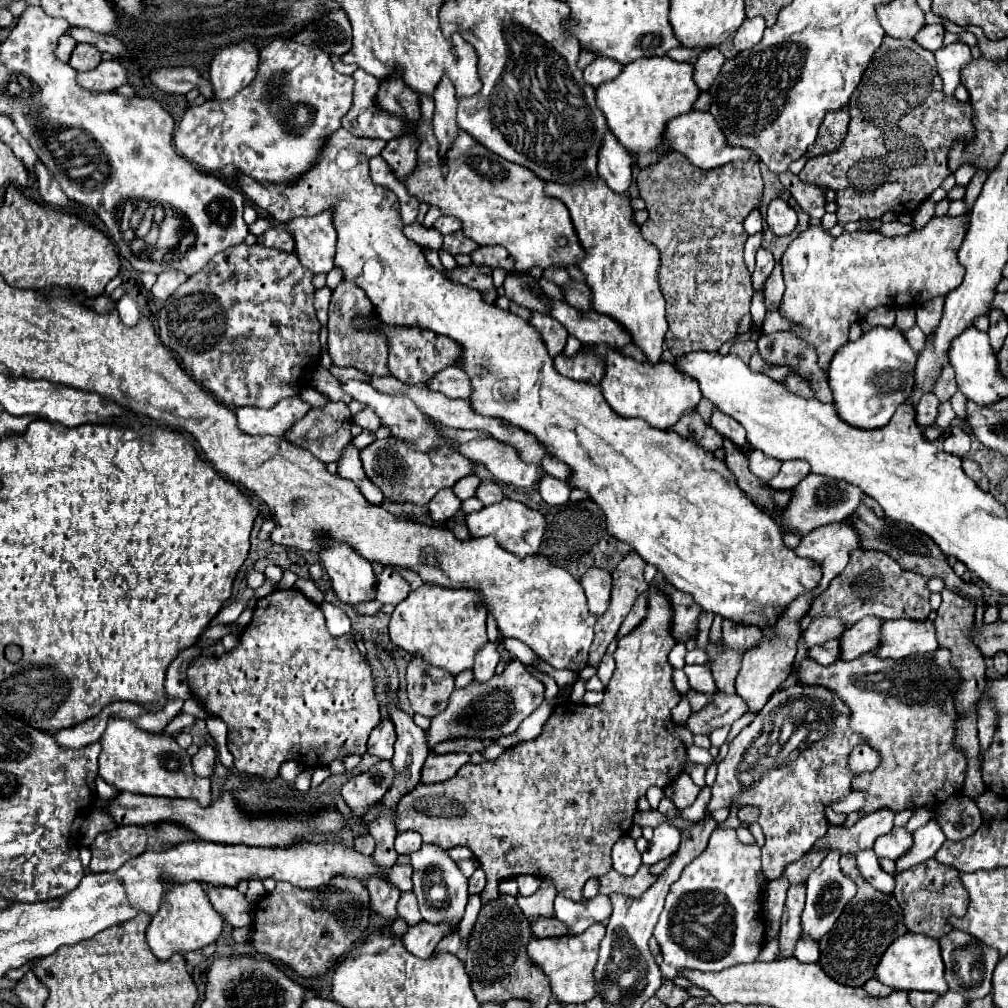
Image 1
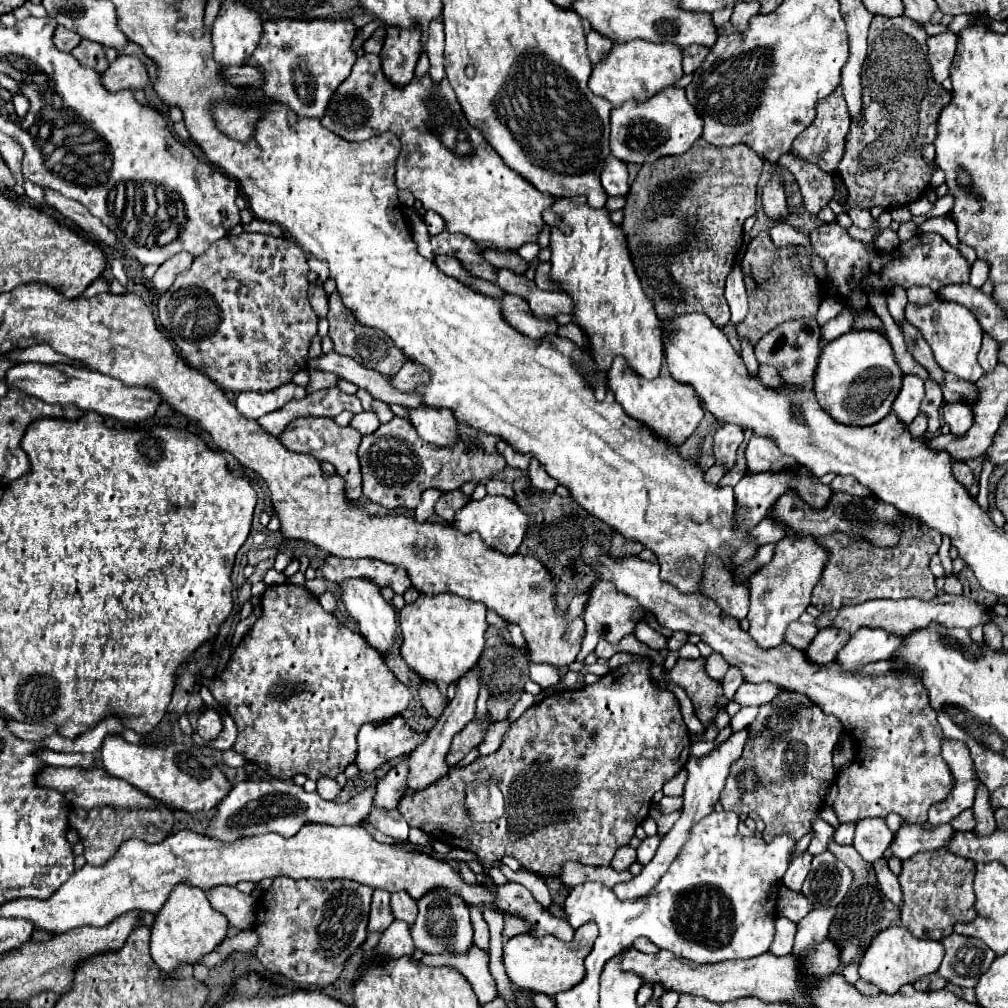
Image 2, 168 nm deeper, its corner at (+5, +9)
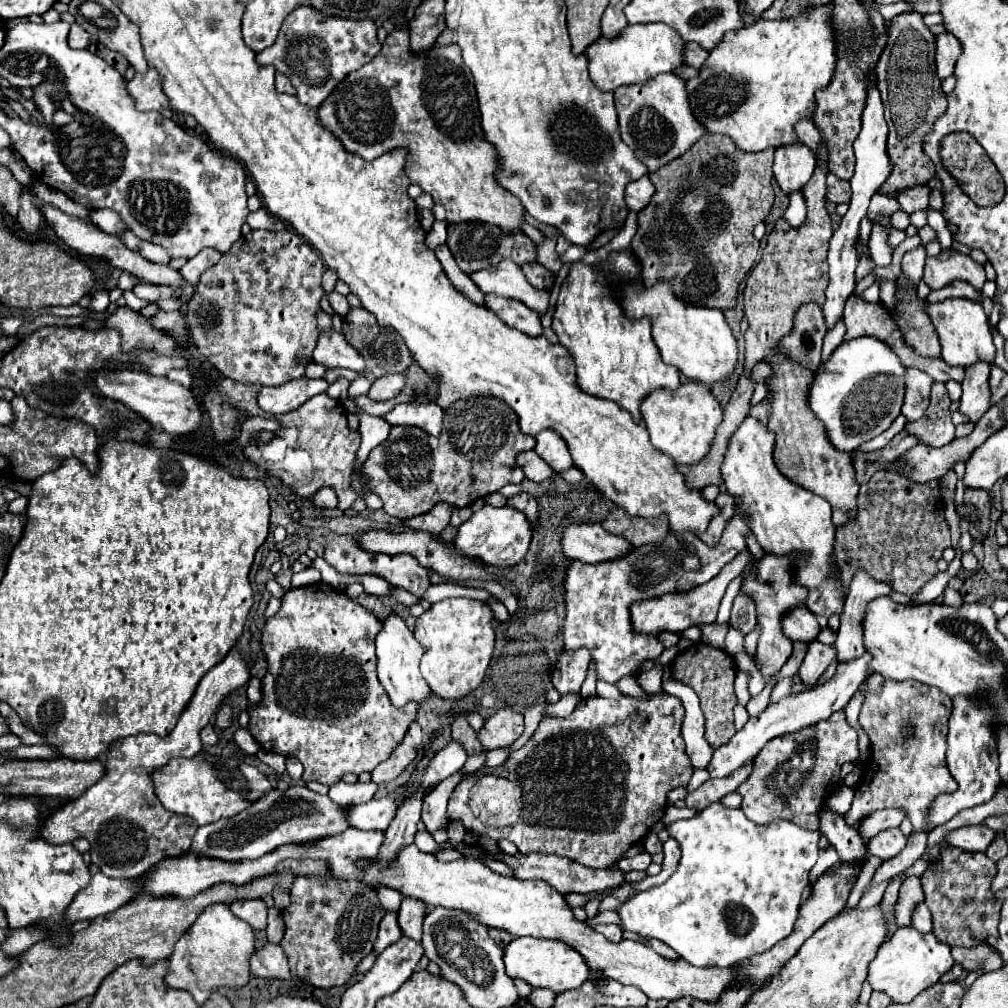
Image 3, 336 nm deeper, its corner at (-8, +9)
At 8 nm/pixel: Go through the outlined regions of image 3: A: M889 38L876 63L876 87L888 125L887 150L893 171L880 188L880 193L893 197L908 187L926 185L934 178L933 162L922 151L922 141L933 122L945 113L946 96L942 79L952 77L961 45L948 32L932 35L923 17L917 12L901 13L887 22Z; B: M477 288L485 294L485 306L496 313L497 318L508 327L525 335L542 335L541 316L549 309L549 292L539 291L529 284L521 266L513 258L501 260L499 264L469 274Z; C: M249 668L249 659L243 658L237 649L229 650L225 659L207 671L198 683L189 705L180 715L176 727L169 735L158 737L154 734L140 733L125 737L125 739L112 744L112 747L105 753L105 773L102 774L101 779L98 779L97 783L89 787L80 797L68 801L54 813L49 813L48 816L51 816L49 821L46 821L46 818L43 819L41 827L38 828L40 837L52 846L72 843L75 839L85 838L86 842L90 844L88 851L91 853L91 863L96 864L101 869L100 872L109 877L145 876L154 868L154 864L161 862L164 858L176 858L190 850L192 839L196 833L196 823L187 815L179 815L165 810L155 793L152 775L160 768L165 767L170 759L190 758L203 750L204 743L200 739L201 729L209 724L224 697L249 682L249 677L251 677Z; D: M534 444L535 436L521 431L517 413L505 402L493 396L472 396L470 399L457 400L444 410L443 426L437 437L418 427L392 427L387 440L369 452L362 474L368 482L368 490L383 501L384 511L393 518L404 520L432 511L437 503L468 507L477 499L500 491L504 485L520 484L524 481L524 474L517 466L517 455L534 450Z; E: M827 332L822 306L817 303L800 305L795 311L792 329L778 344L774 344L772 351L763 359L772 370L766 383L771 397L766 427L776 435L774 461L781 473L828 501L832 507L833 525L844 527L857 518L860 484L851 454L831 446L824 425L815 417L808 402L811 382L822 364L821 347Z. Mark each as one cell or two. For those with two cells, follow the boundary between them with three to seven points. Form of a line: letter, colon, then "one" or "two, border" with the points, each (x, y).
A: two, border (935, 36), (934, 62), (936, 74), (941, 79)
B: two, border (485, 294), (492, 292), (501, 296), (517, 298), (540, 316)
C: one
D: one
E: two, border (779, 343), (782, 350), (792, 360), (807, 366), (814, 372)

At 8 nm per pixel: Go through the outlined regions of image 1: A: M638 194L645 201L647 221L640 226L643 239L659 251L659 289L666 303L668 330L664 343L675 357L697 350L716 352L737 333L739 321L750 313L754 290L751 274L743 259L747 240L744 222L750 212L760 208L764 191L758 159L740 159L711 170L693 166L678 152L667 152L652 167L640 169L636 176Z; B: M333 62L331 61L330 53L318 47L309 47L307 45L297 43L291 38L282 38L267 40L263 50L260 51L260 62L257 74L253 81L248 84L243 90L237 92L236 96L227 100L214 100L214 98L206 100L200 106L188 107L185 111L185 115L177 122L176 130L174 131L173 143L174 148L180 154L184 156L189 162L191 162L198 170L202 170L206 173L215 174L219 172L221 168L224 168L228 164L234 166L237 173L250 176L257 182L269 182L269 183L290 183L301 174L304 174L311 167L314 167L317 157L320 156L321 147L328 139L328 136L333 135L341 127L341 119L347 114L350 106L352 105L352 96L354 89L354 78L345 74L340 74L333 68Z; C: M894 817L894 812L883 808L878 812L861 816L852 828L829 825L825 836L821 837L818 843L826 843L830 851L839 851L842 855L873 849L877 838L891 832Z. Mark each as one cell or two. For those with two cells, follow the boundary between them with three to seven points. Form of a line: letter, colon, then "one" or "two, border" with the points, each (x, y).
A: one
B: one
C: one

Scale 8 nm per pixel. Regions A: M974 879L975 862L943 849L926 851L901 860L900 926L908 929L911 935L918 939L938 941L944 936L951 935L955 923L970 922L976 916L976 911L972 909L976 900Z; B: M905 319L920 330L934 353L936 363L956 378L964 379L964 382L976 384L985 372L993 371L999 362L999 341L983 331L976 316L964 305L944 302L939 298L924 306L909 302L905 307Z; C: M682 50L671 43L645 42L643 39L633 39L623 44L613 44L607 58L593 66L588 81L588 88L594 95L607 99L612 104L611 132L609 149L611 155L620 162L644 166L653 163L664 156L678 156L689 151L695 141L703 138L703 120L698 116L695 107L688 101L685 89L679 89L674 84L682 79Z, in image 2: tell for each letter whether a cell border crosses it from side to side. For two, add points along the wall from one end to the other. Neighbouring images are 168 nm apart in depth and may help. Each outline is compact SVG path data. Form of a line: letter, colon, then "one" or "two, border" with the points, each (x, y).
A: one
B: two, border (984, 331), (977, 353), (977, 360), (984, 372)
C: two, border (673, 86), (661, 90), (645, 101), (627, 101), (614, 109)

